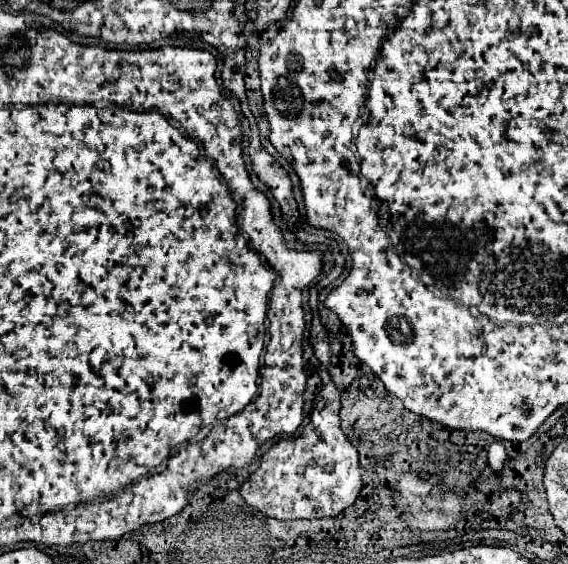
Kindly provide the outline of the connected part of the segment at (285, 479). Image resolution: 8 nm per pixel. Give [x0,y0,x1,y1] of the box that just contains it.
[238,368,362,520]

